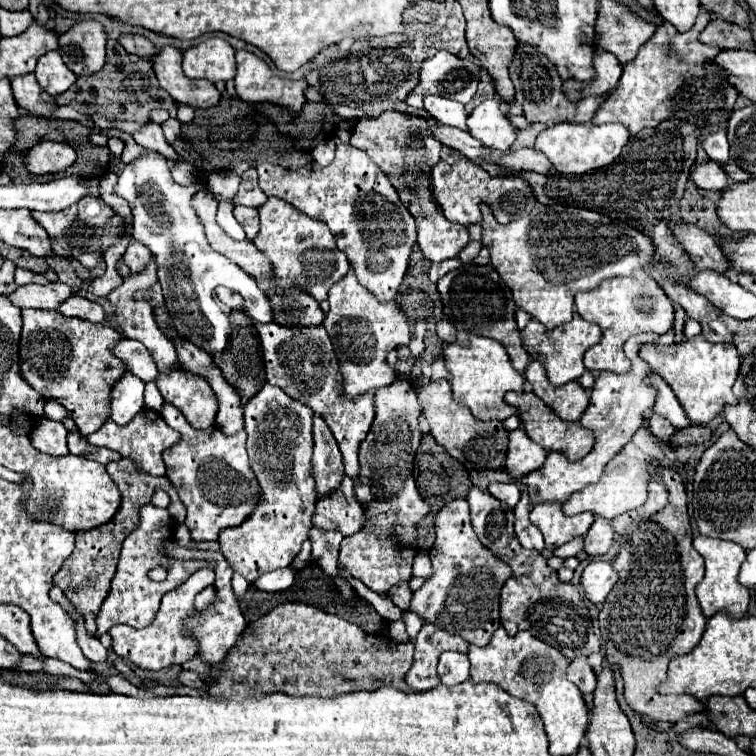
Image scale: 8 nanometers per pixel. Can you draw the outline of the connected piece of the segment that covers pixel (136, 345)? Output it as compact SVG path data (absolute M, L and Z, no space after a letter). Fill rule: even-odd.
M123 338L115 346L115 356L123 358L123 362L127 364L127 370L131 374L135 374L137 378L141 378L143 382L151 382L159 374L159 370L155 366L155 360L151 358L151 354L147 352L147 348L139 340Z

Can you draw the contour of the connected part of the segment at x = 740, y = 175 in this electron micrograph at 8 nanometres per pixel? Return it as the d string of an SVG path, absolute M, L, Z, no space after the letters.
M725 164L725 170L727 170L727 174L731 176L731 180L735 180L735 182L749 182L753 176L749 174L749 172L745 172L745 170L741 170L737 164Z

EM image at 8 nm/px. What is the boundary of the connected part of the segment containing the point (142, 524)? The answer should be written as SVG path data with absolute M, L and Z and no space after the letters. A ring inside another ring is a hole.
M145 504L139 508L139 526L123 542L117 572L111 582L111 590L97 616L99 636L105 634L115 624L127 624L131 628L149 626L159 612L159 602L165 592L175 590L199 568L215 568L215 562L211 560L179 560L179 558L167 556L165 542L169 542L173 534L175 534L175 520L171 518L167 508L157 508L153 504ZM155 566L167 568L167 577L163 582L153 582L149 578L149 570Z

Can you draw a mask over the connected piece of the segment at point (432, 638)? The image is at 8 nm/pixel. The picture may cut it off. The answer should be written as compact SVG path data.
M423 624L413 644L415 644L415 660L411 670L405 674L405 684L415 692L431 690L441 684L437 676L437 660L443 650L467 652L467 642L463 638L447 634L433 624Z

